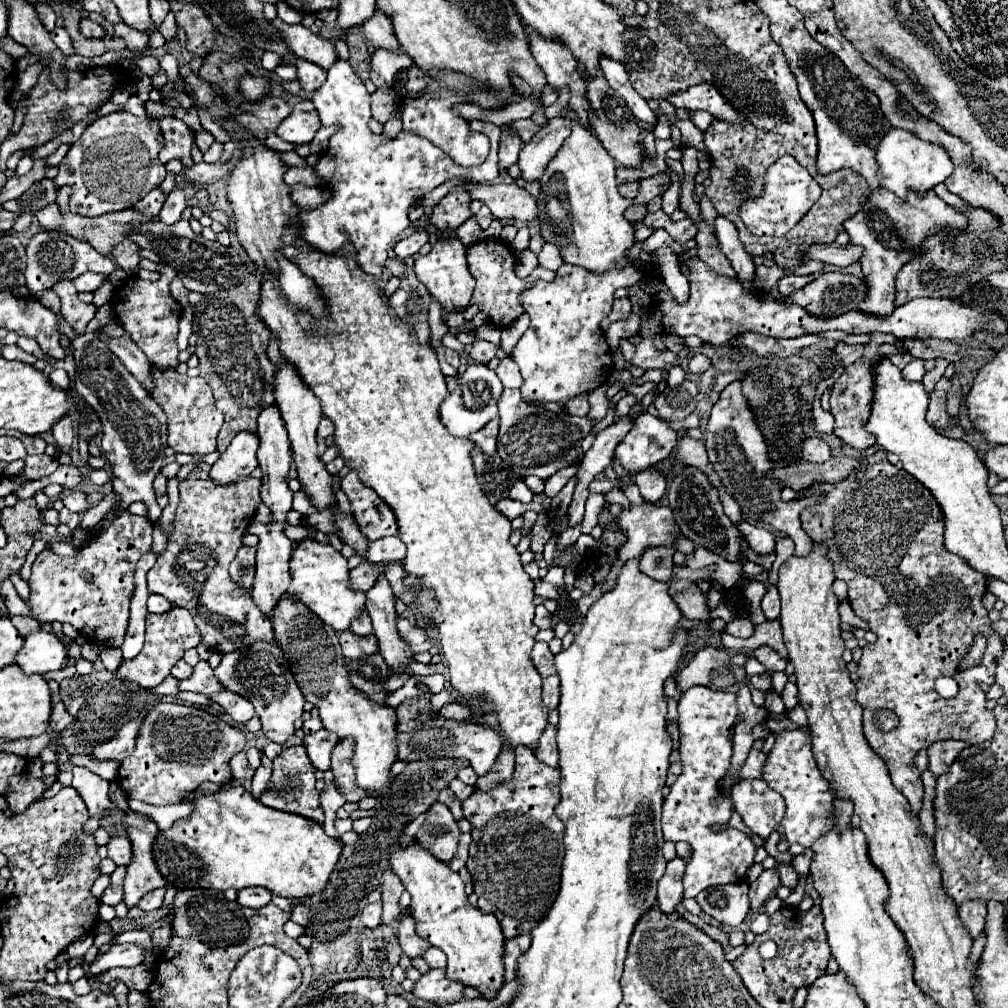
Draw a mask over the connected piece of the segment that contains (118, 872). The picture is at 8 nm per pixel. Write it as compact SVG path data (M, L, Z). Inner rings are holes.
M117 867L117 869L111 873L111 883L109 883L109 887L103 891L101 903L115 907L117 903L123 901L123 877L125 877L125 867Z

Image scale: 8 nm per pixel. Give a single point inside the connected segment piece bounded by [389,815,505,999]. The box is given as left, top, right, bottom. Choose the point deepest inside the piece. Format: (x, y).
(473, 941)

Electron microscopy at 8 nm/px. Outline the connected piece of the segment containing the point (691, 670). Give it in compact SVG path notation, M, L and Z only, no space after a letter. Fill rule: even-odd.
M701 649L679 673L677 673L677 689L683 693L689 687L703 685L713 691L731 691L737 693L745 681L745 669L729 669L729 653L727 649Z

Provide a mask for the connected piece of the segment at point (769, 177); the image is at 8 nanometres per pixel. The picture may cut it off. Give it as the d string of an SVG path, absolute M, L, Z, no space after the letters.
M783 155L783 159L773 163L769 167L769 171L765 173L765 185L763 185L761 197L757 197L753 201L747 199L745 203L741 203L739 215L745 223L745 227L753 235L783 237L807 215L807 211L813 207L813 203L819 199L819 195L821 195L821 187L809 175L809 171L805 167L801 167L791 155Z

